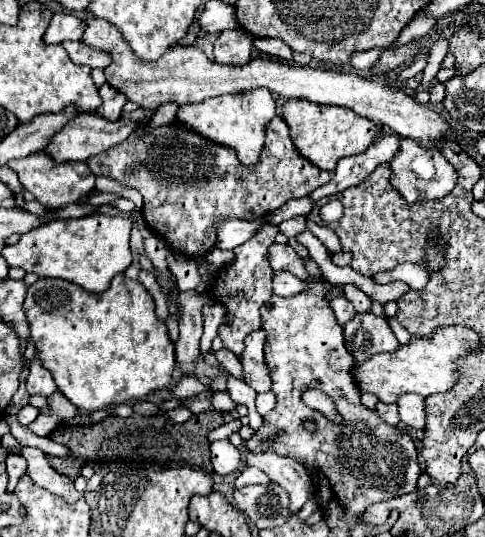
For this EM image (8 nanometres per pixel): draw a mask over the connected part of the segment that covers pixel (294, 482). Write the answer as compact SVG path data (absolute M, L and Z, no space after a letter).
M244 447L244 459L248 465L262 469L274 483L282 485L290 495L290 511L296 513L314 493L310 475L296 459L282 457L274 451L254 453Z

